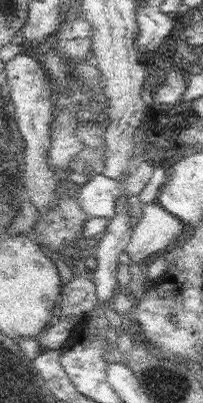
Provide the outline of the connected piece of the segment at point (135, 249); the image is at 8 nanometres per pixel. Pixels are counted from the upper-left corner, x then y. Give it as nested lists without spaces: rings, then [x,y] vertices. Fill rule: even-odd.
[[[147,203],[126,253],[133,263],[143,263],[149,255],[164,251],[174,238],[182,234],[184,225],[160,203]]]

